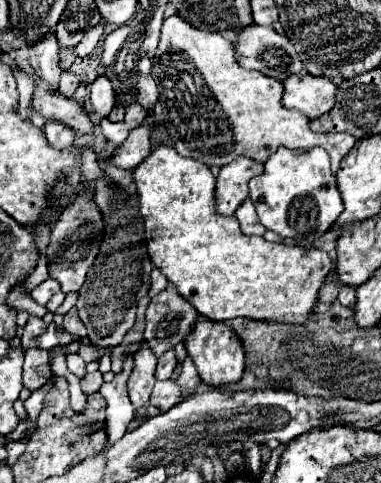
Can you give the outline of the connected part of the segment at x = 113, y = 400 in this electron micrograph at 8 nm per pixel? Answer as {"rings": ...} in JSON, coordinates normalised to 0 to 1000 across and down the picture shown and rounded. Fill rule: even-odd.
{"rings":[[[357,708],[341,716],[320,770],[304,774],[294,791],[273,791],[262,803],[262,816],[283,832],[283,841],[278,841],[283,923],[294,923],[304,911],[315,911],[331,899],[331,882],[352,865],[352,845],[346,845],[346,832],[336,828],[331,795],[336,795],[336,770],[346,770],[346,733],[357,733],[357,725],[367,725],[367,716],[373,716],[373,708]]]}

